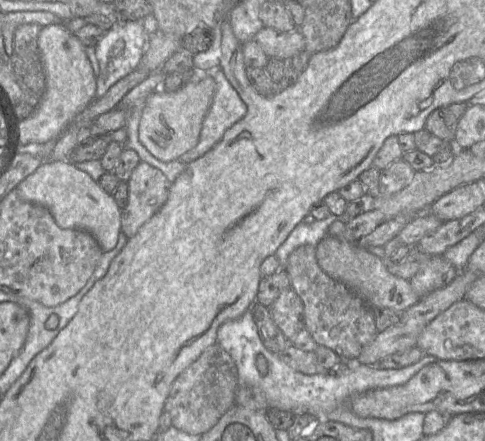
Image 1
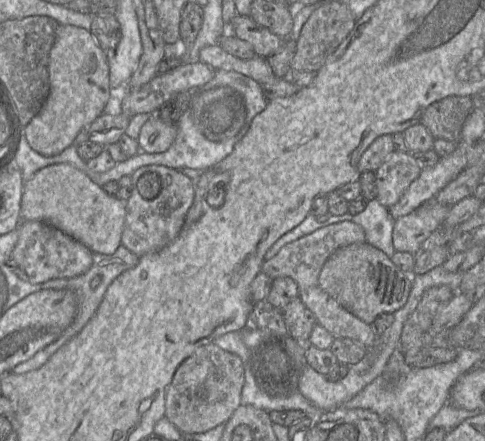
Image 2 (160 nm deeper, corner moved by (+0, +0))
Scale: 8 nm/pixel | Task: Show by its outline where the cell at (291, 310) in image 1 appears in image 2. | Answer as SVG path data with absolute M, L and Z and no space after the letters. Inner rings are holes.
M298 297L293 299L283 310L283 318L289 336L301 343L307 343L310 334L317 324L314 314Z

